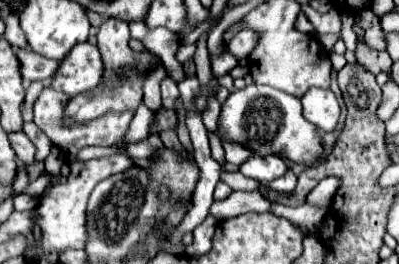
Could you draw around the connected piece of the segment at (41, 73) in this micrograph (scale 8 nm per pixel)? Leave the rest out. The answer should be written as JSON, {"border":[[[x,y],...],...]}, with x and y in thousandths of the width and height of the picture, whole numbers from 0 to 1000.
{"border":[[[40,186],[40,216],[50,231],[50,277],[55,277],[60,337],[68,337],[85,307],[120,314],[120,299],[145,261],[145,239],[135,223],[115,223],[110,208],[85,208],[85,193]]]}

